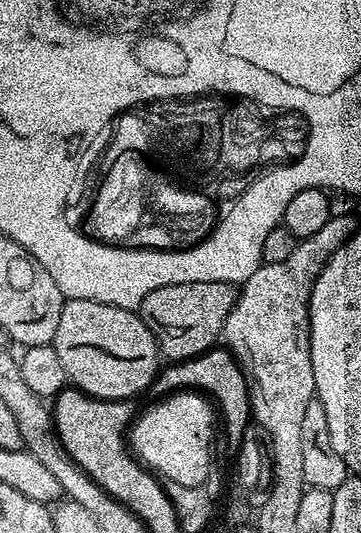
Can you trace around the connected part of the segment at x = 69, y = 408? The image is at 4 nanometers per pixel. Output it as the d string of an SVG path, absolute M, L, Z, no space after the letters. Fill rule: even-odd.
M66 387L57 394L52 402L53 423L57 426L57 434L63 447L75 459L78 467L85 472L103 491L107 491L116 501L123 502L132 513L140 514L141 510L141 469L140 460L127 448L127 430L134 420L132 400L103 401L94 399L76 387Z

